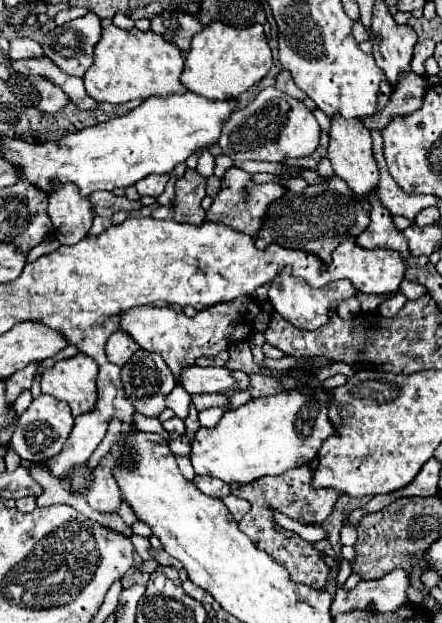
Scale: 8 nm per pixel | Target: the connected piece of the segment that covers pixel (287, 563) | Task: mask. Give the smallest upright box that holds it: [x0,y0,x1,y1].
[230,465,340,589]

